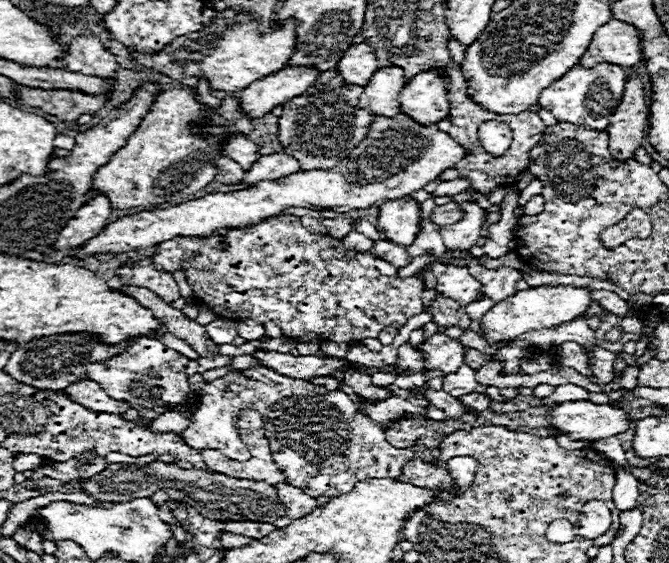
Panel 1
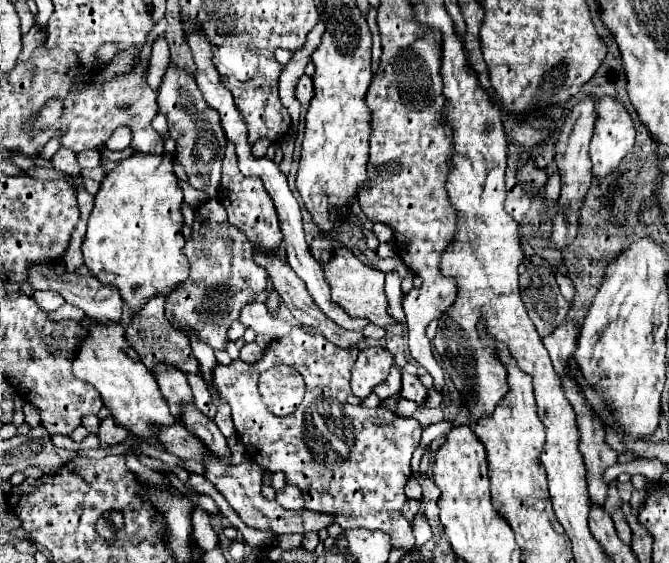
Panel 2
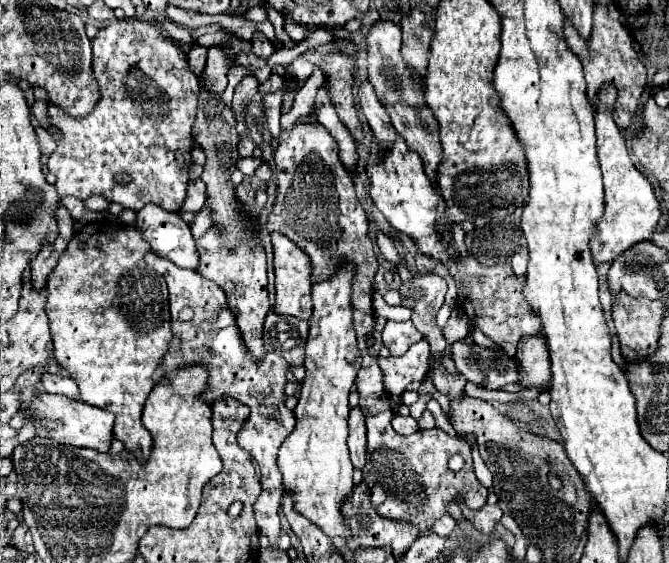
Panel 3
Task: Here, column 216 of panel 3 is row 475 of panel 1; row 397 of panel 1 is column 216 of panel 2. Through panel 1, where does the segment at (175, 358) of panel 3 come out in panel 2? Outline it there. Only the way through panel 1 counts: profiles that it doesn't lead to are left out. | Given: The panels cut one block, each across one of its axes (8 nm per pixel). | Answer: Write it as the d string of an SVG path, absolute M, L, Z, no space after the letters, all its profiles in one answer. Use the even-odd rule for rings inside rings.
M210 198L202 206L198 206L194 210L194 216L196 216L196 220L194 220L194 226L192 226L192 238L188 238L186 246L184 246L186 258L190 260L190 276L172 294L168 294L168 298L166 298L166 318L170 318L174 328L182 330L184 334L190 336L190 330L194 330L196 336L200 340L204 340L210 348L224 350L226 340L228 340L226 338L228 326L238 320L240 308L246 302L252 302L260 292L266 290L268 276L266 276L264 268L260 268L254 262L250 240L244 234L240 234L240 230L232 228L226 222L228 220L226 210L222 208L222 204L216 198Z

